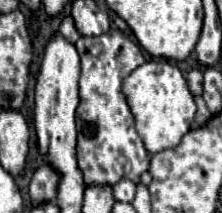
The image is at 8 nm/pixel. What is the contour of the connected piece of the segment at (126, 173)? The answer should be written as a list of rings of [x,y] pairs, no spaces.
[[[110,29],[106,35],[80,37],[76,43],[82,75],[80,75],[80,105],[76,109],[78,127],[78,167],[84,175],[84,183],[114,185],[122,177],[138,183],[140,173],[148,171],[152,155],[146,151],[140,135],[134,127],[134,115],[122,93],[122,81],[138,65],[144,63],[142,49],[132,43],[120,29]]]

